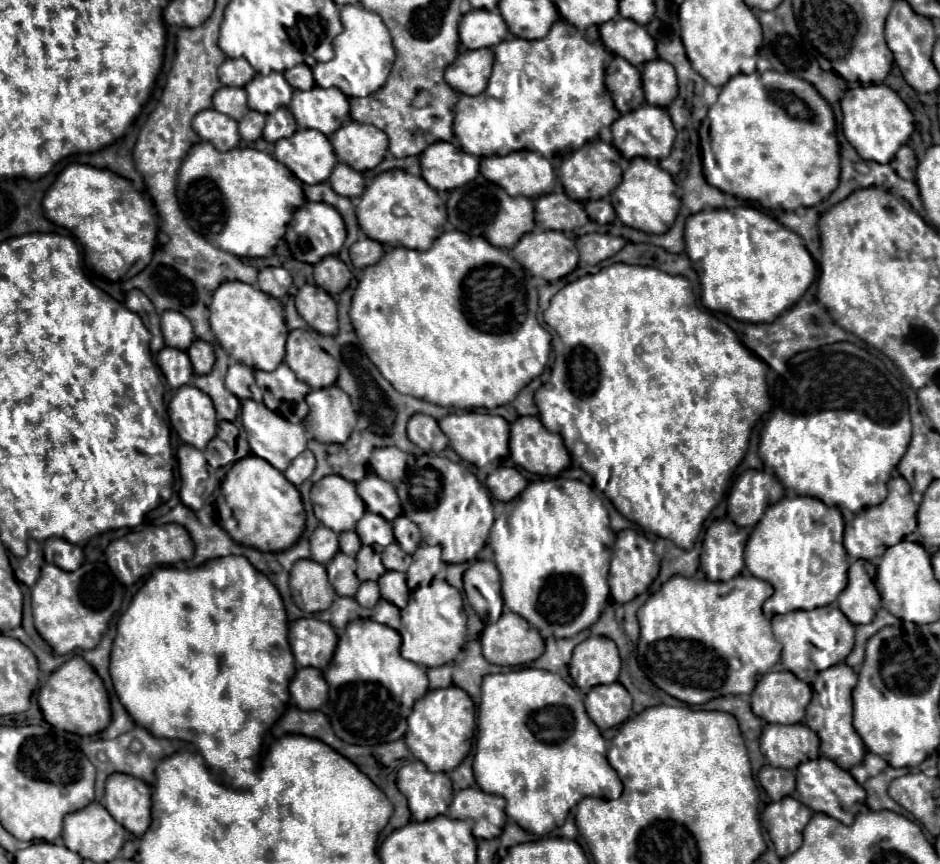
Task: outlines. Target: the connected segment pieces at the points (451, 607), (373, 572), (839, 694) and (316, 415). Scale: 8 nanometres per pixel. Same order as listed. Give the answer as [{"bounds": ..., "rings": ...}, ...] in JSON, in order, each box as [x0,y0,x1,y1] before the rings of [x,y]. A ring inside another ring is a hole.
[{"bounds":[402,579,466,667],"rings":[[[432,579],[430,585],[420,585],[412,591],[412,597],[408,605],[402,609],[402,625],[412,635],[410,641],[404,641],[402,645],[402,657],[408,661],[414,661],[424,667],[440,667],[456,659],[460,653],[464,641],[466,641],[466,613],[464,613],[464,601],[458,589],[448,585],[444,579]]]},{"bounds":[356,547,386,581],"rings":[[[362,547],[356,555],[356,575],[360,581],[376,581],[382,573],[386,573],[384,565],[380,563],[380,555],[372,547]]]},{"bounds":[812,663,862,765],"rings":[[[838,663],[838,665],[832,665],[824,671],[820,671],[816,680],[812,684],[812,697],[814,693],[818,695],[818,701],[822,705],[822,729],[812,729],[819,737],[820,751],[824,757],[832,759],[836,763],[838,761],[844,761],[844,763],[854,763],[858,765],[862,761],[862,753],[860,753],[860,735],[856,733],[854,725],[852,725],[852,689],[856,685],[856,679],[858,675],[854,673],[852,667],[844,665],[844,663]]]},{"bounds":[306,385,356,443],"rings":[[[332,385],[310,391],[306,403],[310,407],[306,425],[316,441],[344,443],[350,437],[356,425],[356,413],[348,395],[340,387]]]}]

